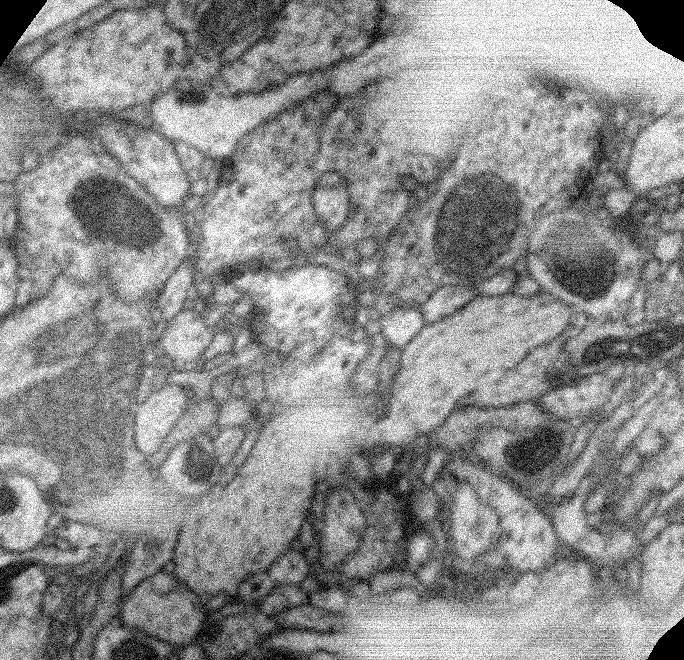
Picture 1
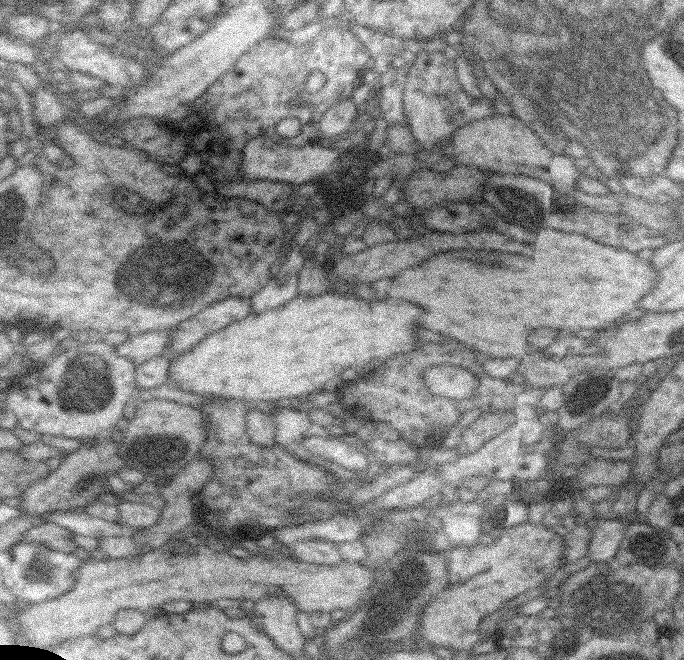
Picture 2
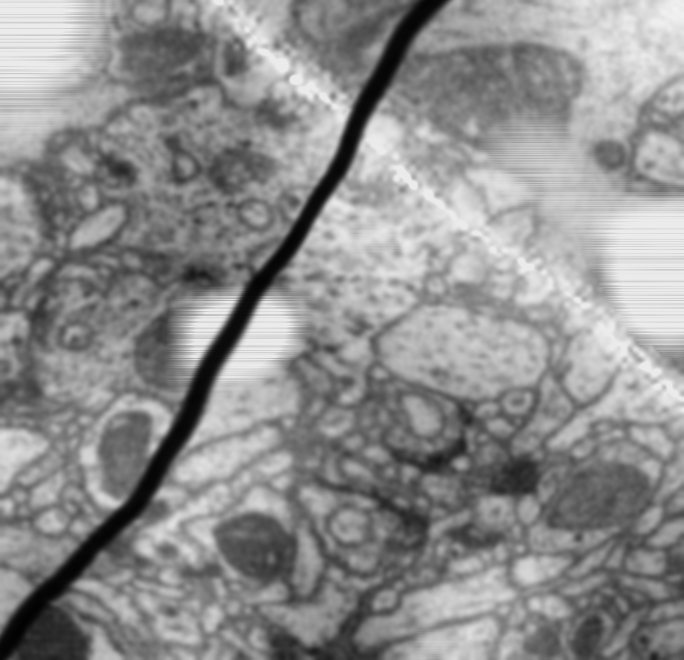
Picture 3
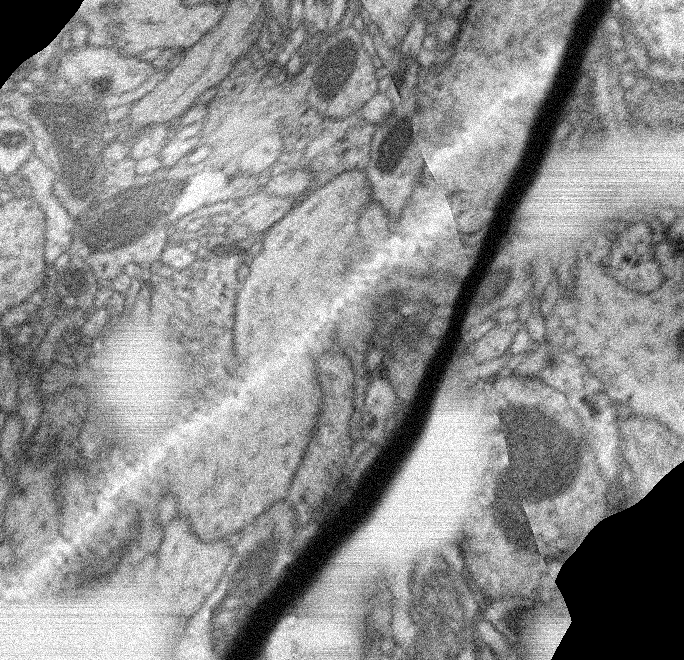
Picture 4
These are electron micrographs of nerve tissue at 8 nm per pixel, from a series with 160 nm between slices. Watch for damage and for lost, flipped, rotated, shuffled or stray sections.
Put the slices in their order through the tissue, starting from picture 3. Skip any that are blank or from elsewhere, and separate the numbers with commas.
3, 1, 2, 4

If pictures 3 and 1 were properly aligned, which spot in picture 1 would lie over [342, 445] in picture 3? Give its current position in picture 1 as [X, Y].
[415, 492]

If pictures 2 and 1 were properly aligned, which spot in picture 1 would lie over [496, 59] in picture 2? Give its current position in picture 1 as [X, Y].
[120, 355]

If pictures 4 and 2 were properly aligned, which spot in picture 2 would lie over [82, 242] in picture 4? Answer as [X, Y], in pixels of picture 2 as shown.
[450, 546]

